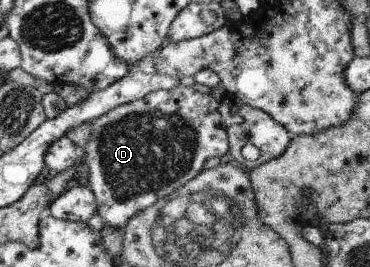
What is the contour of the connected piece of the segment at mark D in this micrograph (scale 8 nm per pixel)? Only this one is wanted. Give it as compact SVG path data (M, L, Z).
M178 84L170 90L152 91L130 103L115 106L94 119L90 138L80 157L88 170L87 187L94 195L96 213L103 224L123 228L128 218L192 180L208 158L221 157L228 152L227 134L218 114L218 103L209 94Z

